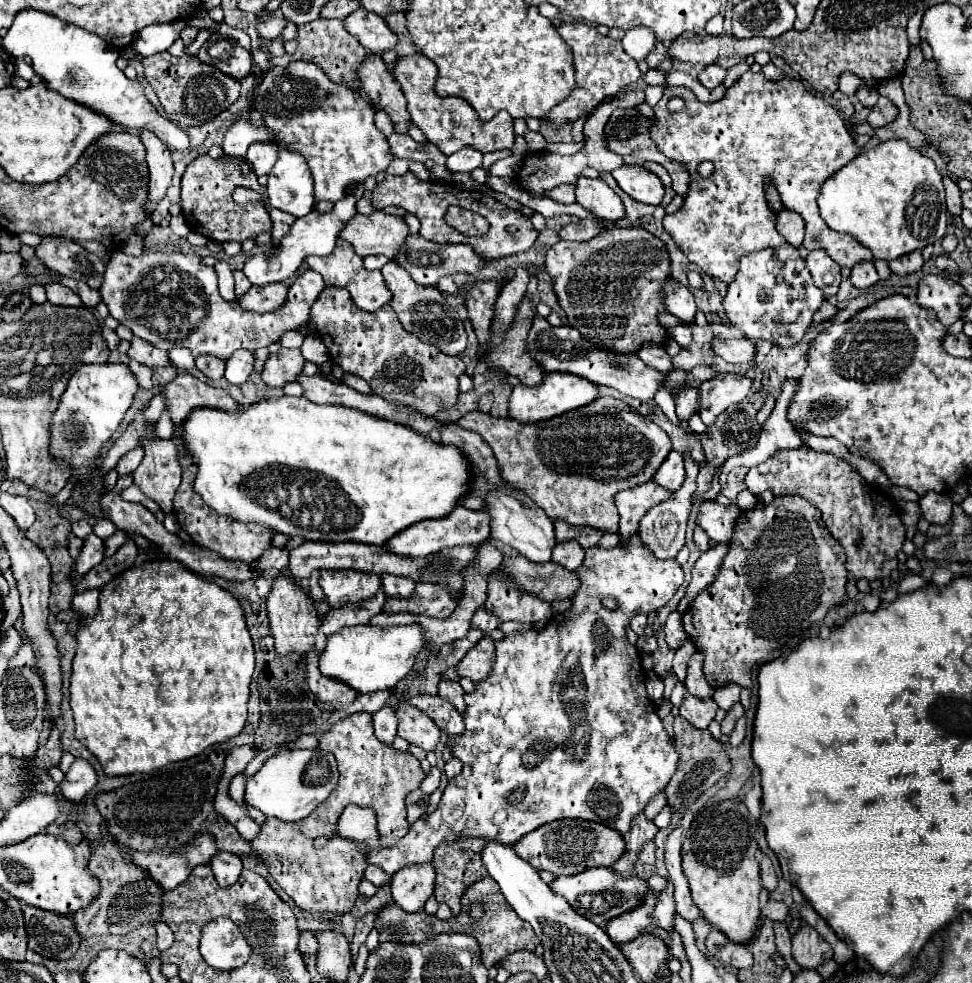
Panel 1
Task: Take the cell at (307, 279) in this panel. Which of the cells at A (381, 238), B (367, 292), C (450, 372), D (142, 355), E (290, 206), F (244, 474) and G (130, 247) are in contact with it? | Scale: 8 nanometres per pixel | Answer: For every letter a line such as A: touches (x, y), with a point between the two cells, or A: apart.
A: apart
B: touches (320, 274)
C: touches (313, 303)
D: touches (150, 343)
E: apart
F: apart
G: touches (131, 255)

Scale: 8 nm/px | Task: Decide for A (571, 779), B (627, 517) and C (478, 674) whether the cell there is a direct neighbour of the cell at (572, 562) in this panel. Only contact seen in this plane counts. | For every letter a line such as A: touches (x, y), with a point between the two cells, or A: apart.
A: touches (582, 559)
B: apart
C: apart

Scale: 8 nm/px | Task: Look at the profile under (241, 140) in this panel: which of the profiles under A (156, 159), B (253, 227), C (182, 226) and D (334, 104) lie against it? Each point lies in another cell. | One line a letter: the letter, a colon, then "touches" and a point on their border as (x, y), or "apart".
A: apart
B: touches (234, 157)
C: apart
D: touches (270, 132)

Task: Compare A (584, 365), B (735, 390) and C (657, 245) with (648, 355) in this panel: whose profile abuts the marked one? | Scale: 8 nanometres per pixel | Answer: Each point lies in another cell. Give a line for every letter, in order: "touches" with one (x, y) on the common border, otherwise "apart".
A: touches (649, 366)
B: apart
C: touches (648, 342)

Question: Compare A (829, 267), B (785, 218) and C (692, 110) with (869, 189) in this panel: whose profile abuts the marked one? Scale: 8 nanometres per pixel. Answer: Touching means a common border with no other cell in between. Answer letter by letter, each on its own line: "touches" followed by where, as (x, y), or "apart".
A: apart
B: apart
C: touches (825, 221)

